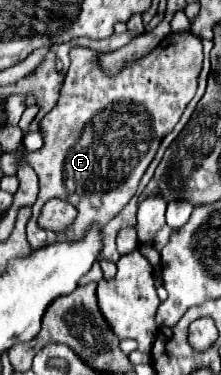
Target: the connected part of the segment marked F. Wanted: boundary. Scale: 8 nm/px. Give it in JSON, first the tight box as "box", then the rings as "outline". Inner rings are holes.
{"box":[27,32,203,250],"outline":[[[171,32],[161,40],[161,44],[151,54],[147,54],[139,62],[129,64],[117,76],[105,76],[99,70],[93,50],[75,48],[71,52],[71,66],[67,70],[59,102],[39,122],[43,148],[27,156],[27,160],[33,164],[39,176],[39,186],[41,186],[37,202],[33,206],[33,216],[27,224],[27,240],[33,250],[43,244],[55,244],[55,240],[75,240],[75,236],[83,236],[83,232],[87,232],[87,224],[95,224],[95,220],[99,220],[99,224],[105,226],[131,200],[161,140],[175,128],[185,106],[193,100],[201,66],[203,66],[203,44],[201,38],[191,32],[179,32],[179,34]],[[51,198],[67,200],[79,210],[77,220],[67,230],[69,234],[39,228],[37,218],[41,214],[43,204]]]}

